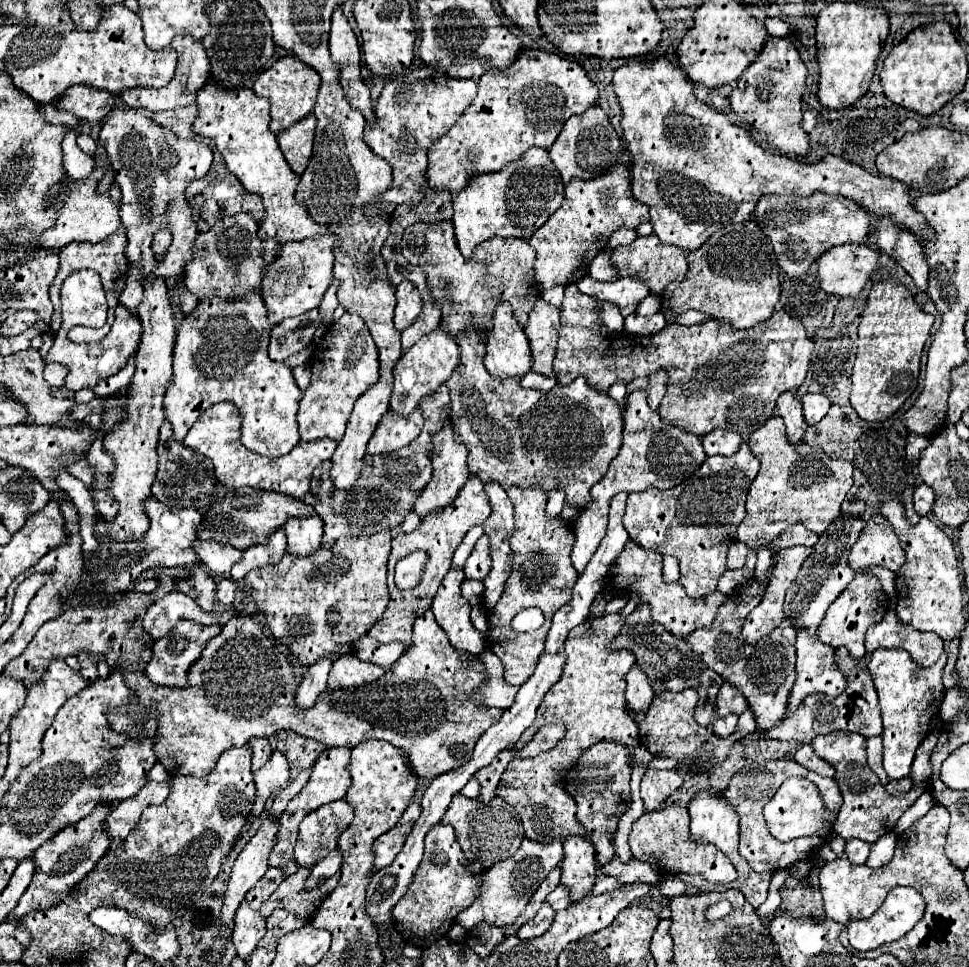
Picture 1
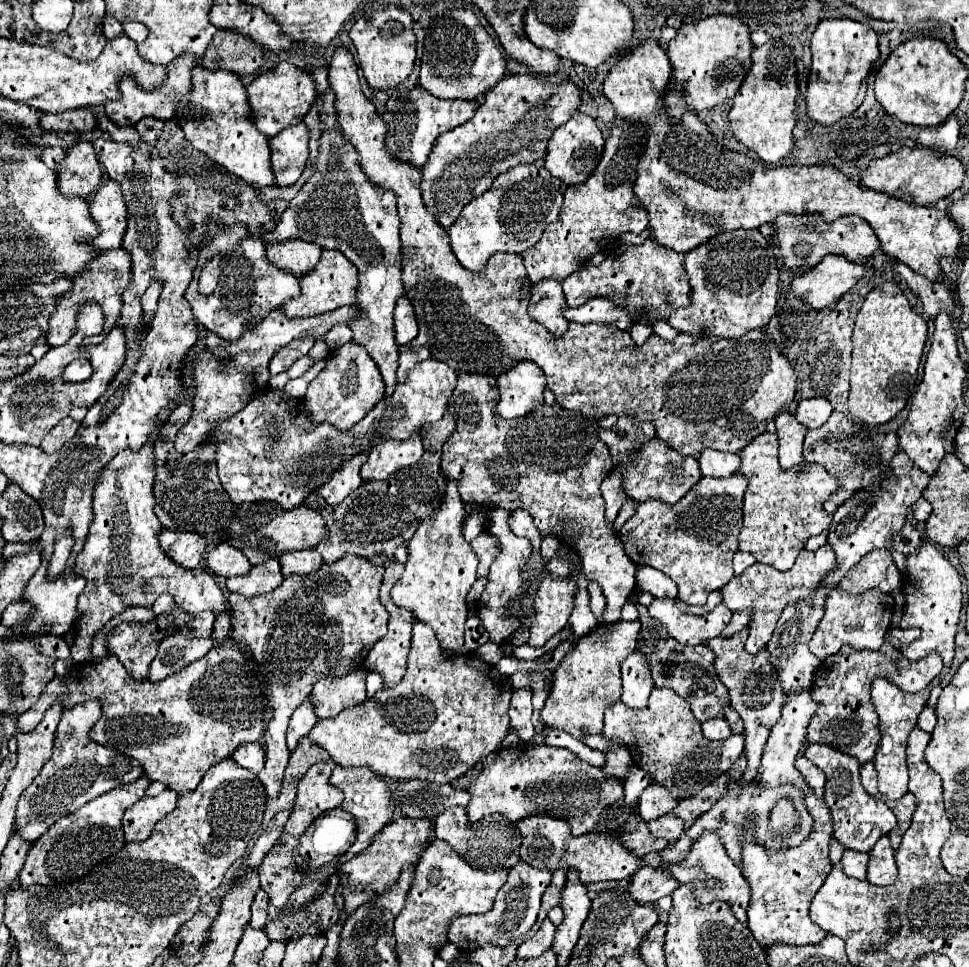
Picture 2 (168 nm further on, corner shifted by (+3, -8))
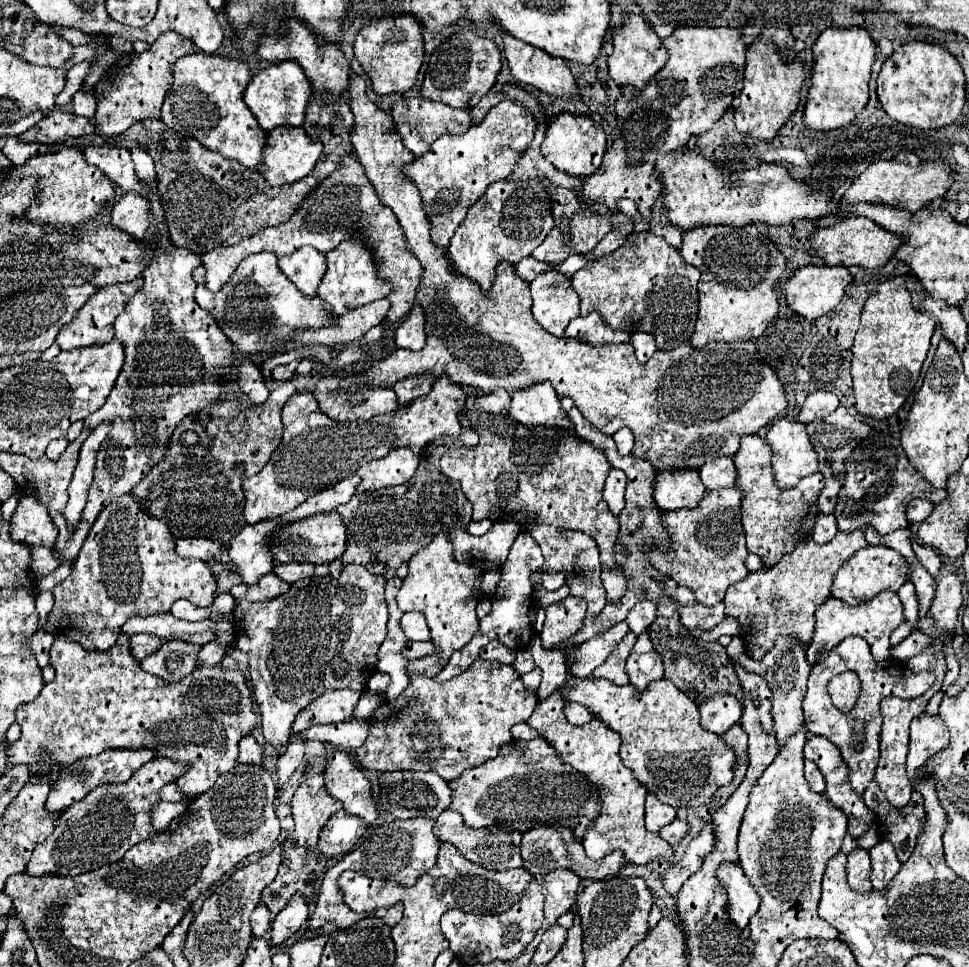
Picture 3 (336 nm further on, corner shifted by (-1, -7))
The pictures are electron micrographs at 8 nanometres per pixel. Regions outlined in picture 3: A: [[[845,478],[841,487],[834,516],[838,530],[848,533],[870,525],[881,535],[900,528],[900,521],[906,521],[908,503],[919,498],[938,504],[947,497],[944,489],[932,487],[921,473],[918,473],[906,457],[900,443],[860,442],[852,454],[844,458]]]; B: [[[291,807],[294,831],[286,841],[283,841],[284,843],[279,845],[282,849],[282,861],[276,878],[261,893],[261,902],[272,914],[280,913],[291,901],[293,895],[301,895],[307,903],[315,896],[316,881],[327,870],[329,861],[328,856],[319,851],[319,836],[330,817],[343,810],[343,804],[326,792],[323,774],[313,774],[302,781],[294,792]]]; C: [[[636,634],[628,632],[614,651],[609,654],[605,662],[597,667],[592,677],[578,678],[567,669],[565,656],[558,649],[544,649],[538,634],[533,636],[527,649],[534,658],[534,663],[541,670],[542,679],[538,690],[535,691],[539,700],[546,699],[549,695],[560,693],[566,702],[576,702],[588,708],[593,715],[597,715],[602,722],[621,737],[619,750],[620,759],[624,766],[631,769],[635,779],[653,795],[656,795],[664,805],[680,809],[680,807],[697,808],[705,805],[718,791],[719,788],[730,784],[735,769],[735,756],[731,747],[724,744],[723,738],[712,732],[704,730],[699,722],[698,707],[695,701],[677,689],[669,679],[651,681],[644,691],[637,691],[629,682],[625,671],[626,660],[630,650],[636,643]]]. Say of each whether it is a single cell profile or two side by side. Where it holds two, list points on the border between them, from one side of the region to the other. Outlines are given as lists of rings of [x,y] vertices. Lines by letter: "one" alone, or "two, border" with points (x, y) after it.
A: one
B: one
C: two, border (592, 677), (607, 678), (618, 685), (629, 682)

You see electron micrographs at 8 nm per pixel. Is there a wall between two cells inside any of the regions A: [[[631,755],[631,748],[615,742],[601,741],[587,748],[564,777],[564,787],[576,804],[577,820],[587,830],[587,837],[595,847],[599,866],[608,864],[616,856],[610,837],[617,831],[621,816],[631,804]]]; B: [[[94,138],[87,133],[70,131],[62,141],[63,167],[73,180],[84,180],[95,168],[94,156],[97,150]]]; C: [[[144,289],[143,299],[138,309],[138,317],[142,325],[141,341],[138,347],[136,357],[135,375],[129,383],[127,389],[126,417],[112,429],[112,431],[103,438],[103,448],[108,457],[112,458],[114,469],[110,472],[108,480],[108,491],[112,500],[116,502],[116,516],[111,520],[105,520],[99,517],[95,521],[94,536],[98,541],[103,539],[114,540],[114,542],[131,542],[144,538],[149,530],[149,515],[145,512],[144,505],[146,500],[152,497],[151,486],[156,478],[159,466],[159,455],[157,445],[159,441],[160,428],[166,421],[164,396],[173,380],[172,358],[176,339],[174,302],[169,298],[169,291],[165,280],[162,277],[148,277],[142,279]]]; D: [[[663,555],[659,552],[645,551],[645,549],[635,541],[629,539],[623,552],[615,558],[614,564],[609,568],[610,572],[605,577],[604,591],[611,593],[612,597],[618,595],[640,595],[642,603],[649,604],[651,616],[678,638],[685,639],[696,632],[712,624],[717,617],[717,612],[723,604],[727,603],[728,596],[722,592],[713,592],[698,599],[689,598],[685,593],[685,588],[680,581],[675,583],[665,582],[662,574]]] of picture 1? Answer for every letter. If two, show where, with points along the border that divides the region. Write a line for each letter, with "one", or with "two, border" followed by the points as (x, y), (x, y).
A: one
B: two, border (78, 133), (75, 139), (77, 146), (93, 157)
C: one
D: one

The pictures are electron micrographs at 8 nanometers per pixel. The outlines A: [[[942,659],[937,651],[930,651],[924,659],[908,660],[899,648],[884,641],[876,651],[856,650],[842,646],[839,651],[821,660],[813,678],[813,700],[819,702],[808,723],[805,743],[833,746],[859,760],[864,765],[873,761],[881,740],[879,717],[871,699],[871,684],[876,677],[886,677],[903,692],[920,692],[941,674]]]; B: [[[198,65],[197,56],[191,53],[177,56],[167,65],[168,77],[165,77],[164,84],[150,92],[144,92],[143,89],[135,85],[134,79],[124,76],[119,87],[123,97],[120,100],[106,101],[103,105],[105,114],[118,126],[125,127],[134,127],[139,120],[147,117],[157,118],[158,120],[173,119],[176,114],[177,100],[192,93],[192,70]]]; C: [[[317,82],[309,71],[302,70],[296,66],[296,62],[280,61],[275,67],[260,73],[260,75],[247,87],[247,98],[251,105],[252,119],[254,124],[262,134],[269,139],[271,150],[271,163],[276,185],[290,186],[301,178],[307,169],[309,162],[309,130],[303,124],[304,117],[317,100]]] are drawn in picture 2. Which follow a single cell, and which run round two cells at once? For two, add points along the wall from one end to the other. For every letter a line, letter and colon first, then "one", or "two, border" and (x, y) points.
A: one
B: one
C: two, border (302, 123), (288, 125), (268, 138)

